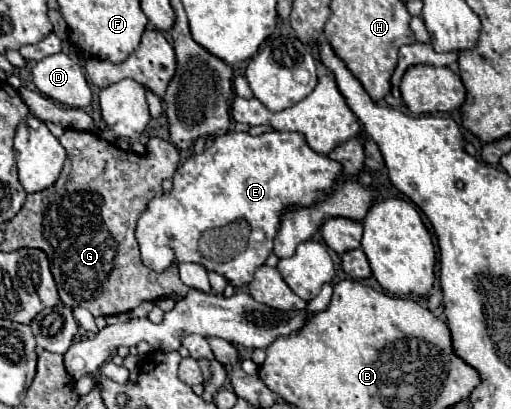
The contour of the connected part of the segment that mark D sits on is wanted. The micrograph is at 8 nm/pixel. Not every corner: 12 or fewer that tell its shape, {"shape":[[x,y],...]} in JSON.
{"shape":[[63,52],[37,62],[37,90],[71,108],[91,104],[83,66]]}

